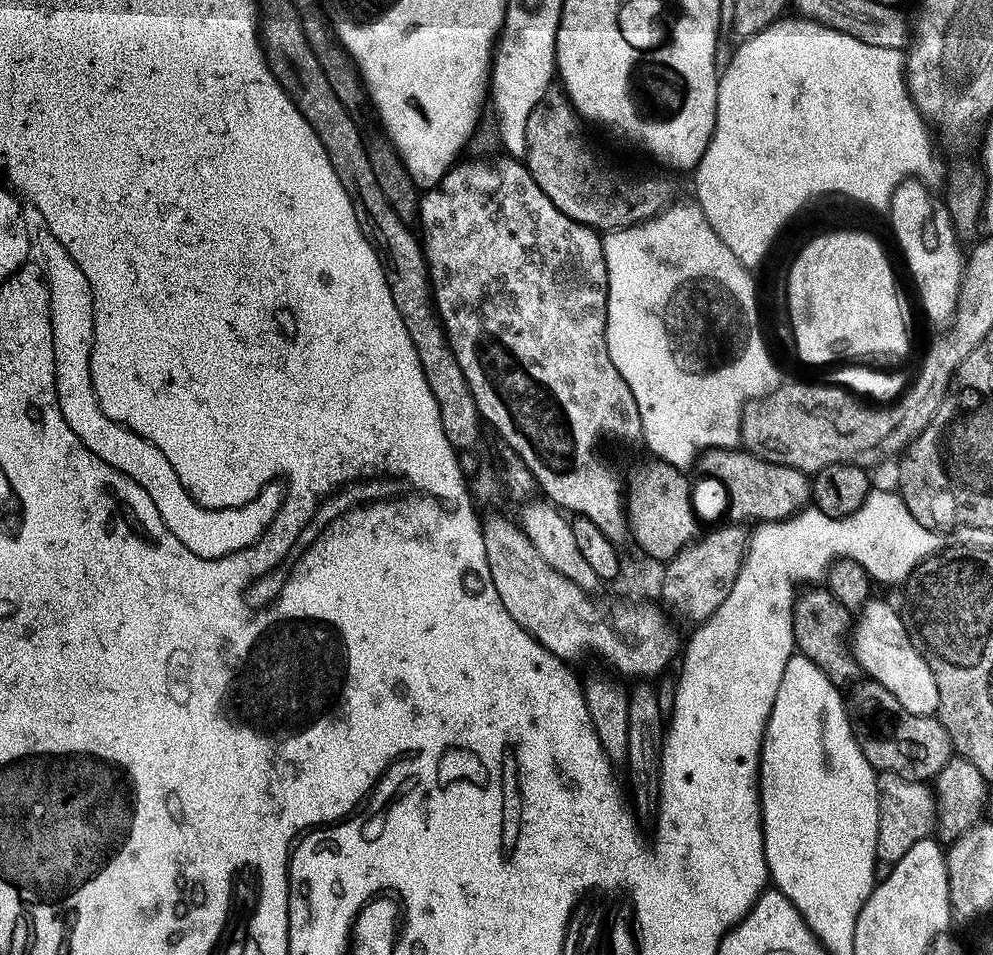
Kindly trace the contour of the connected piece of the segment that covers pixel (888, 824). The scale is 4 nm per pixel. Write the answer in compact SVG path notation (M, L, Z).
M882 772L878 776L878 830L874 834L874 847L876 849L877 861L884 861L892 865L897 864L914 846L914 842L922 842L933 835L937 827L936 798L933 789L927 783L919 780L907 780L893 772Z

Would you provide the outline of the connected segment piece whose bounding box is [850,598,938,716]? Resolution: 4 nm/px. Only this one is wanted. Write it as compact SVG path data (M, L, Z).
M872 598L864 604L850 628L850 647L852 655L865 677L881 684L910 714L935 716L938 706L938 685L926 658L914 646L904 625L904 617L887 605L884 598Z

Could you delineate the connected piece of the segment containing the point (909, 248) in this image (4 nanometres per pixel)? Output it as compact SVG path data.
M903 180L892 195L892 232L904 251L904 260L908 263L908 272L916 283L916 292L920 295L920 304L932 324L947 326L952 323L956 309L956 299L960 283L964 277L965 253L960 253L960 244L956 241L958 230L948 215L947 207L932 197L933 189L923 180Z

